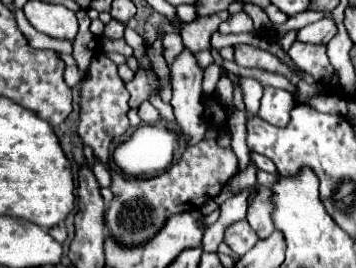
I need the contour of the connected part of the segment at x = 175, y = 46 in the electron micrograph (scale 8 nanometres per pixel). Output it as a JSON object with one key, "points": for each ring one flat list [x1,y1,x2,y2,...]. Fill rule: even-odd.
{"points":[[169,33,163,37,163,55,165,55,165,61,171,65,173,59,183,51,183,41,181,41,181,35,179,33]]}

